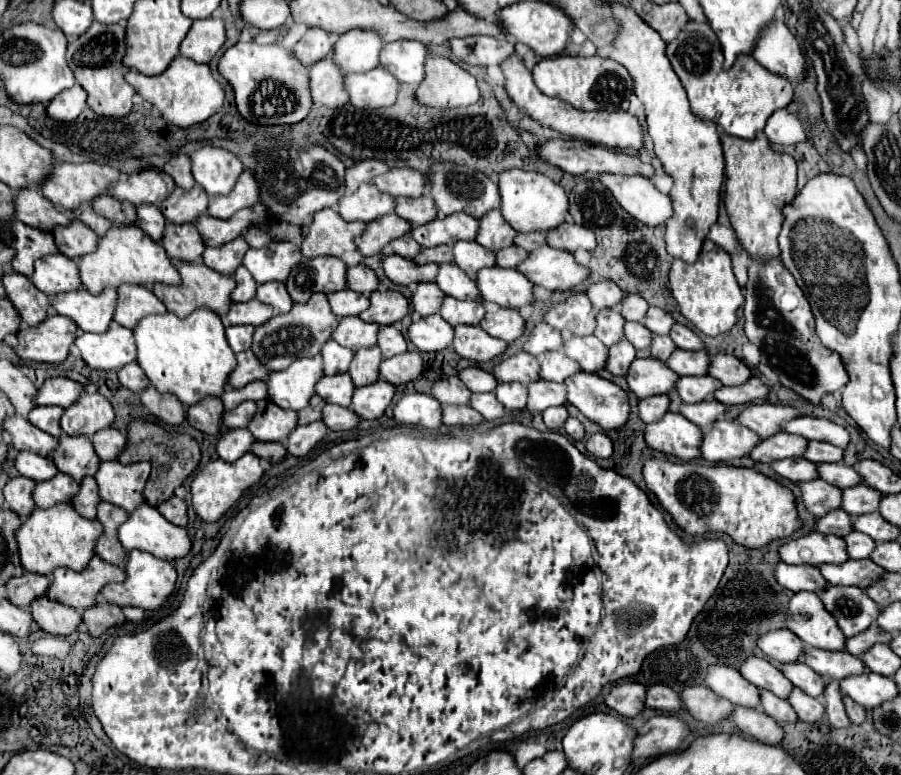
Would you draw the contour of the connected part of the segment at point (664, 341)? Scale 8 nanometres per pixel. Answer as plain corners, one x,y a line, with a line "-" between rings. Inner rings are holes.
653,336
651,356
653,356
653,358
659,358
659,360
665,360
665,358
669,358
669,354
671,354
675,348
677,348
677,346
671,344
671,338
669,338
669,336

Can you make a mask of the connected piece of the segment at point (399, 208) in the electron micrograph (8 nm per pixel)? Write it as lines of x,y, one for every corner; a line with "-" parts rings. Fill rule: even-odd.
419,196
419,198
395,198
395,214
399,214
403,220
415,224
427,224
437,218
435,214
435,204
431,202
429,196

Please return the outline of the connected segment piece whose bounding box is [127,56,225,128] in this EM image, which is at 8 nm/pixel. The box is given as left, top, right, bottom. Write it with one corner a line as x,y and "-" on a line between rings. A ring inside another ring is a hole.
183,56
175,58
175,62
171,62
171,66
159,76
145,76
145,74
139,74
137,70
129,70
127,82
131,86
135,86
139,96
143,96
147,102
151,102
153,106
159,108
161,116
169,124
177,124
183,128
191,126
191,124
205,122
225,102
225,90
223,90
221,82
217,82
213,78
211,68
207,64
197,64
197,62
183,58

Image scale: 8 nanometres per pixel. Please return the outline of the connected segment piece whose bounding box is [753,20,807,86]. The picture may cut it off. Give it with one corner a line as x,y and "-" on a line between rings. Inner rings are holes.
775,20
775,26
767,30
765,38
761,38
753,58
767,68
769,72
783,76
791,84
801,84
807,78
807,60
795,36
787,30
781,20

